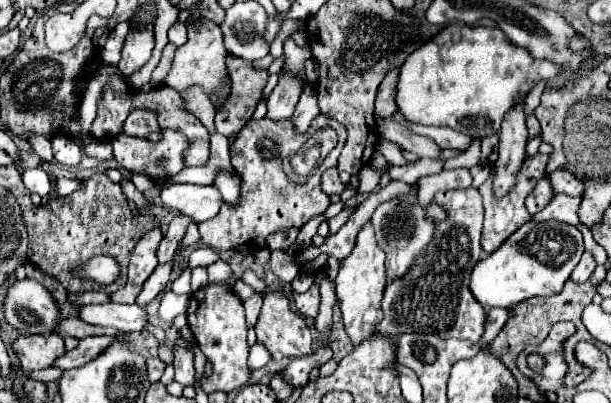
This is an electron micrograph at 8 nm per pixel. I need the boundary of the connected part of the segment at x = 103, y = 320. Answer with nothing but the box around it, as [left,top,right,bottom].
[78,303,148,333]

